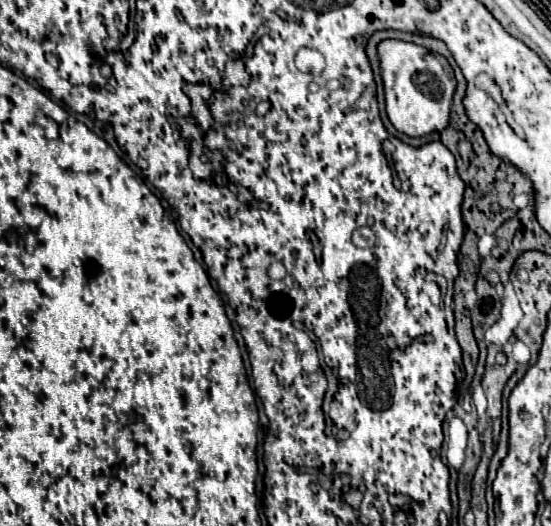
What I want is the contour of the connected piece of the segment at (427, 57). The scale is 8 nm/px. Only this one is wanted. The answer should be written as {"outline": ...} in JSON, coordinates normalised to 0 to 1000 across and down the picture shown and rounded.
{"outline":[[[699,74],[684,86],[691,146],[699,165],[702,219],[713,241],[742,260],[764,260],[782,249],[800,249],[815,234],[815,207],[826,173],[826,143],[808,108],[742,78]]]}

